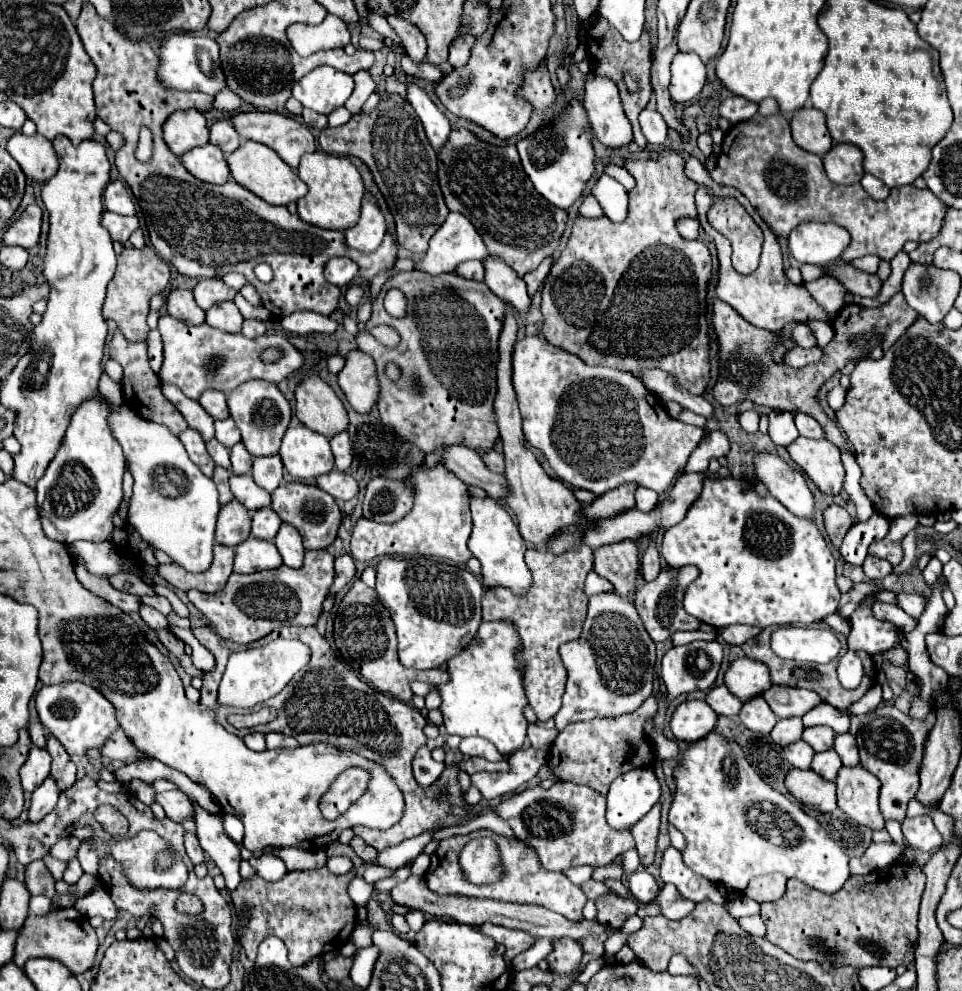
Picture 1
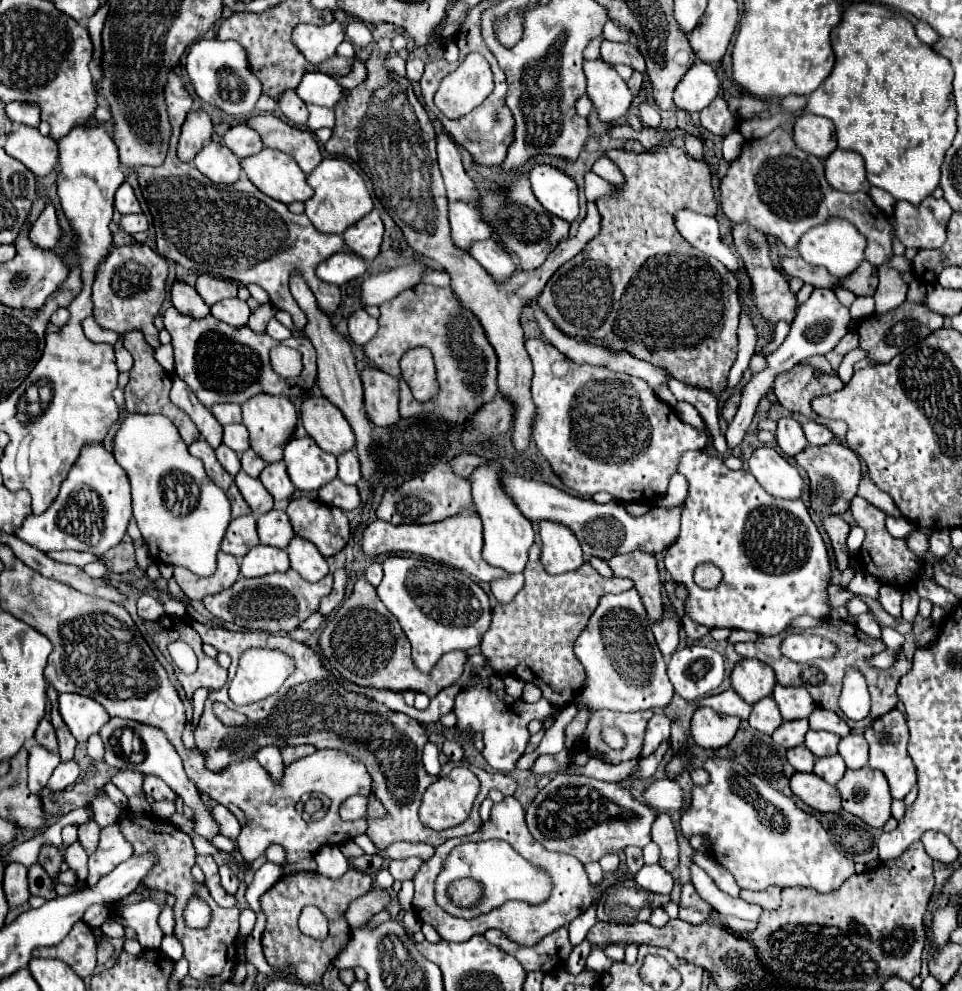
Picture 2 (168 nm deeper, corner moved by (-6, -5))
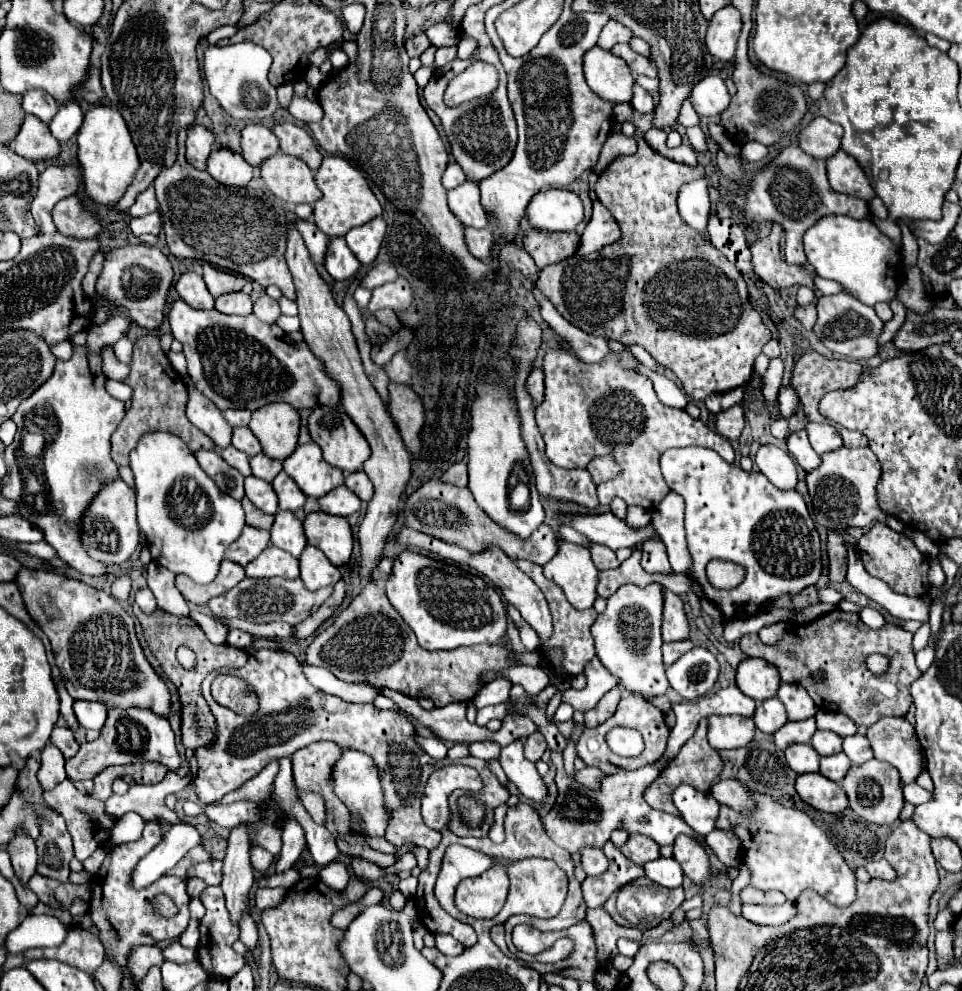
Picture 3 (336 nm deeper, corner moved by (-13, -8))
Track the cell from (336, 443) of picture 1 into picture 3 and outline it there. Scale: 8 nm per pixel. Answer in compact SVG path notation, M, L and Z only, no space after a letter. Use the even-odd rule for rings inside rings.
M357 470L357 472L351 472L347 478L345 478L345 486L355 492L363 502L369 502L371 496L373 496L373 484L371 480L367 478L367 474L363 470Z

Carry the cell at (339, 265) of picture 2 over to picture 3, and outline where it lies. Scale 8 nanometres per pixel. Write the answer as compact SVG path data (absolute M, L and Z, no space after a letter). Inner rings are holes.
M333 238L325 256L325 268L333 280L349 280L359 274L361 264L355 254L347 248L345 238Z

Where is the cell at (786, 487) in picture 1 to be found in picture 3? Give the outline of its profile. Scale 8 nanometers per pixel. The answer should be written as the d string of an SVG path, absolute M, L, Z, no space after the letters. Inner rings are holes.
M767 444L761 446L755 464L761 474L767 476L767 480L779 488L779 490L795 490L797 486L797 464L795 460L781 448Z

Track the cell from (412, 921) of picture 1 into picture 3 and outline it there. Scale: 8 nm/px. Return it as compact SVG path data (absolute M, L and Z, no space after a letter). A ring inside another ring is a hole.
M435 934L435 946L437 946L437 950L441 950L443 954L447 954L447 956L455 956L455 954L459 954L459 952L463 952L463 944L459 944L455 938L451 938L449 934Z

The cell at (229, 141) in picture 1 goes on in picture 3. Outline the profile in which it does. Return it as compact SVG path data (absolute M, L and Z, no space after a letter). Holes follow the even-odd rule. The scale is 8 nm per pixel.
M247 124L241 132L241 154L251 166L259 166L265 158L279 152L275 134L263 124Z

